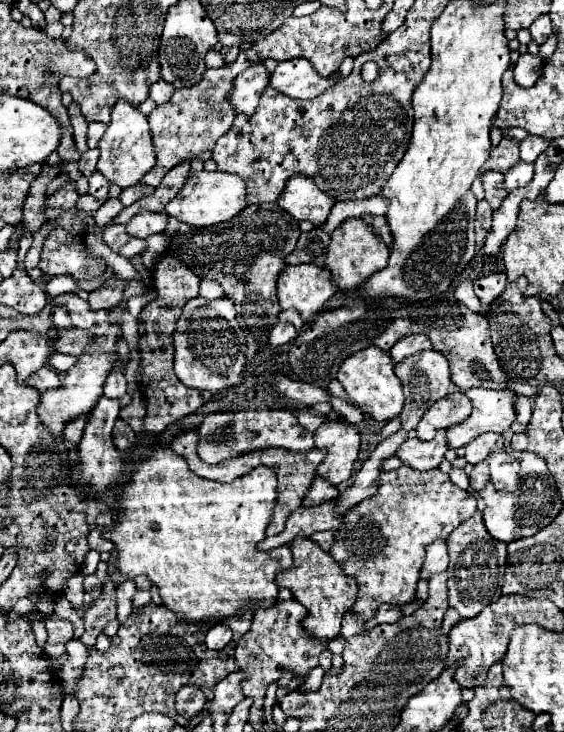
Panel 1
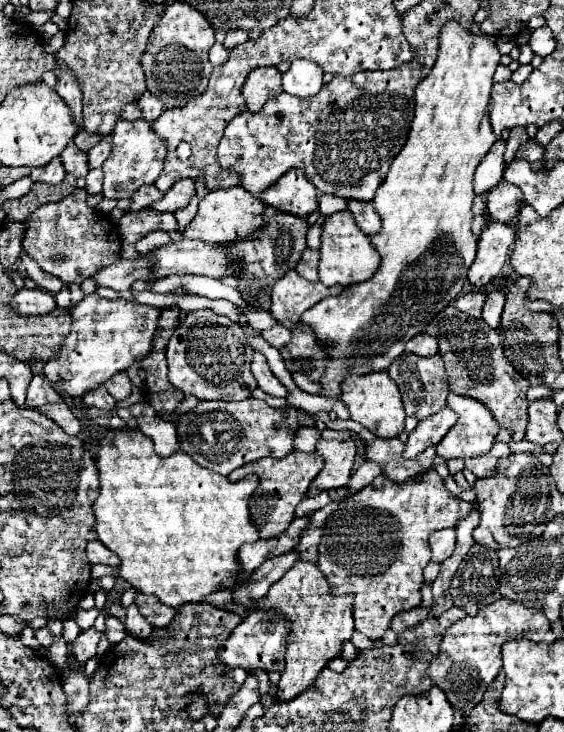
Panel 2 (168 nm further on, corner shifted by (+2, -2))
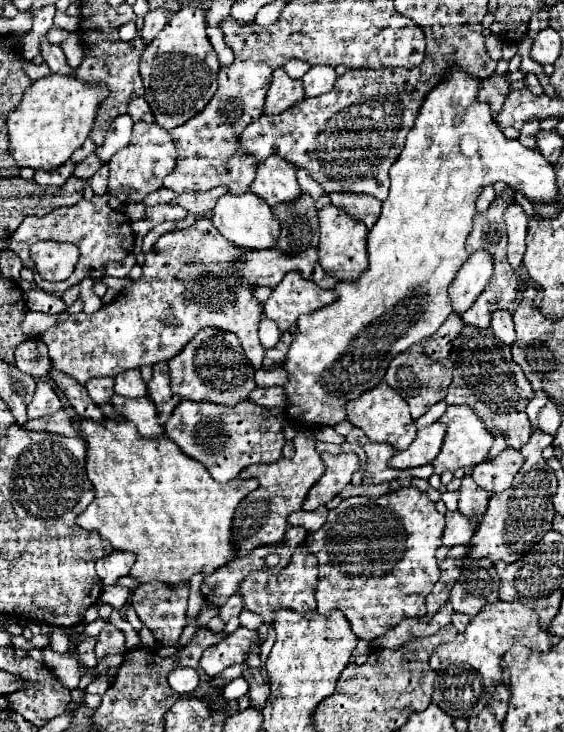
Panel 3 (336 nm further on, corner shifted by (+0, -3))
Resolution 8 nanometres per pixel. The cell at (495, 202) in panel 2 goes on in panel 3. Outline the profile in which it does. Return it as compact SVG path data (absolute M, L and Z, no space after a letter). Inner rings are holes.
M512 204L504 214L508 226L508 262L516 270L522 266L522 258L526 252L526 234L528 234L528 218L518 204Z

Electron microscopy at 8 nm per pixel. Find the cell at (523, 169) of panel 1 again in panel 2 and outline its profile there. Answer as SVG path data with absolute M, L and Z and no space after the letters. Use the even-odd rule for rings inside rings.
M528 141L524 147L520 147L520 151L516 153L516 159L526 159L530 165L532 165L532 169L540 169L542 167L542 157L544 157L544 147L540 147L540 145L536 145L536 143L532 143L532 141Z

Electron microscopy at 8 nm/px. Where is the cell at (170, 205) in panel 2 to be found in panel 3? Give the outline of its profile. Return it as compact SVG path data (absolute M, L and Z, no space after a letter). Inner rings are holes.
M212 188L208 192L188 192L188 194L178 194L172 204L174 206L182 206L186 208L190 214L198 216L198 214L204 214L204 212L212 212L216 200L226 192L226 188Z

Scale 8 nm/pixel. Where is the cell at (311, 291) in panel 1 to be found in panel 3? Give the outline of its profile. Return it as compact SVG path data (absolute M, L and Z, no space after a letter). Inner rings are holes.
M290 272L264 302L264 316L274 320L280 332L296 324L300 314L312 314L336 300L334 290L322 290L298 272Z

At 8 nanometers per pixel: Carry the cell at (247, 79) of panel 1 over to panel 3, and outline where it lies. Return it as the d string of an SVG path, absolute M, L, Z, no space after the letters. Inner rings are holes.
M278 68L272 76L270 90L266 94L264 114L282 114L284 110L298 104L302 98L304 98L302 80L294 80L284 72L284 68Z

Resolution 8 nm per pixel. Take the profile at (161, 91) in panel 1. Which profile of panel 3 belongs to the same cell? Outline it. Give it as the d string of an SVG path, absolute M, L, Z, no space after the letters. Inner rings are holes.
M134 98L130 104L128 104L128 114L132 116L134 122L154 122L154 116L150 112L150 106L146 104L144 98Z

